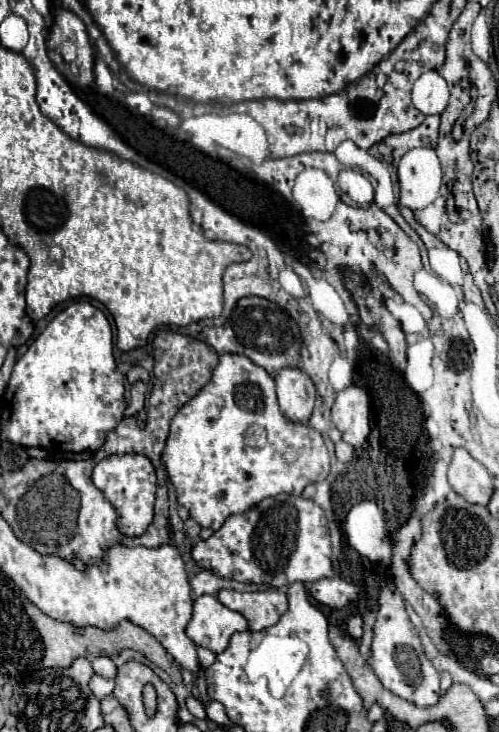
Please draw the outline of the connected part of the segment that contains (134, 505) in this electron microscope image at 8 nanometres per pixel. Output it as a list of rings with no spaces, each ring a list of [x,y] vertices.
[[[117,454],[103,458],[93,468],[93,482],[105,494],[105,498],[117,510],[117,526],[125,536],[139,536],[147,530],[153,520],[153,502],[155,502],[155,468],[147,456],[137,454]]]

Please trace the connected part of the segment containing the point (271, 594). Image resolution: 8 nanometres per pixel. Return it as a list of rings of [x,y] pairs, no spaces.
[[[273,588],[259,592],[221,590],[217,598],[227,608],[241,612],[247,618],[251,632],[261,632],[265,628],[271,628],[287,610],[287,596]]]

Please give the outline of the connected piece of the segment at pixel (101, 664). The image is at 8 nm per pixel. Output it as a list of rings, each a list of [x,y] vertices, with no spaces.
[[[107,656],[91,658],[91,666],[93,666],[93,670],[95,670],[99,676],[105,676],[105,678],[115,678],[115,676],[117,676],[117,666],[115,666],[113,660],[107,658]]]

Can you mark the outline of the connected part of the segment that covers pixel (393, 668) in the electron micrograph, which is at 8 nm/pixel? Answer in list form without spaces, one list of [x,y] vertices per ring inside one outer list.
[[[389,584],[381,590],[378,596],[379,610],[377,620],[373,626],[373,644],[371,644],[371,658],[369,664],[375,670],[377,678],[383,682],[383,686],[397,696],[417,704],[417,706],[433,706],[439,698],[439,672],[427,660],[421,640],[417,636],[417,630],[413,628],[407,612],[405,602],[395,590],[395,584]]]

